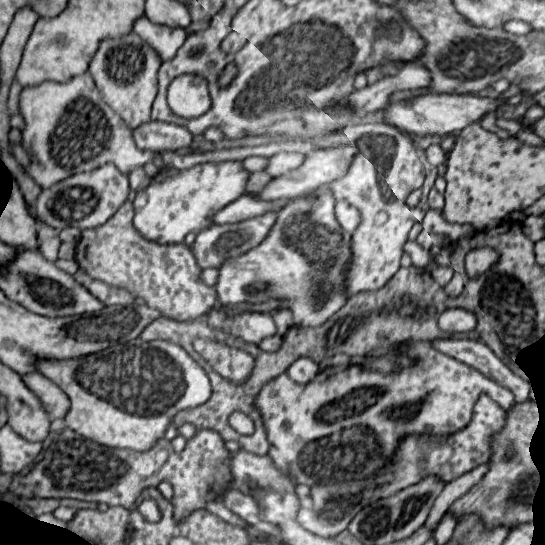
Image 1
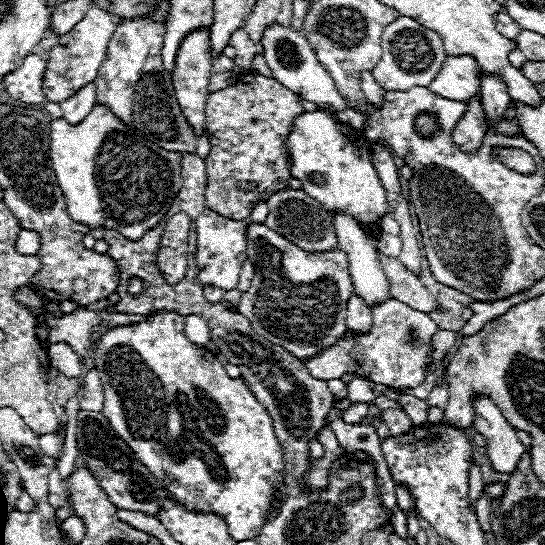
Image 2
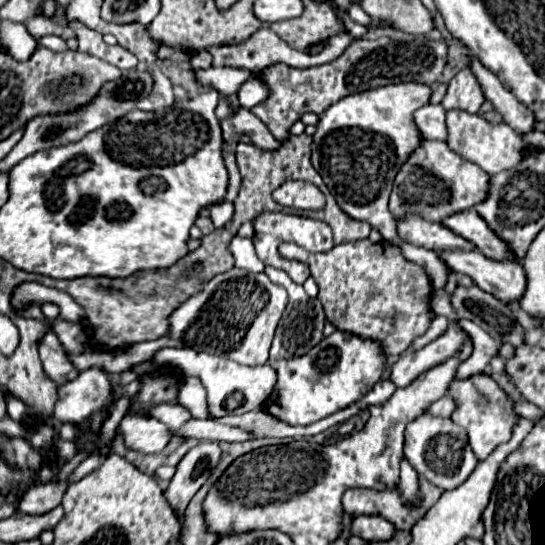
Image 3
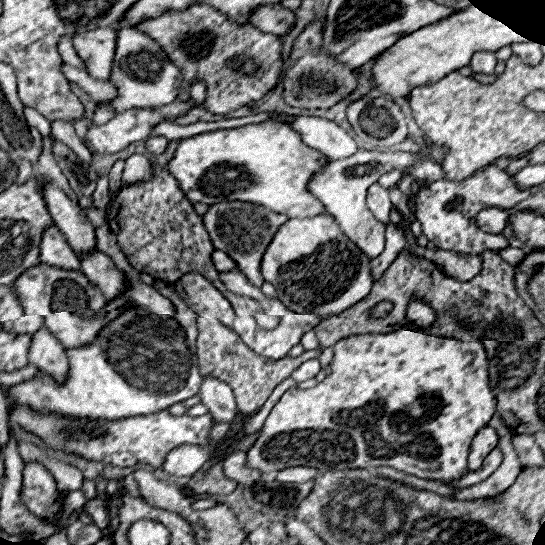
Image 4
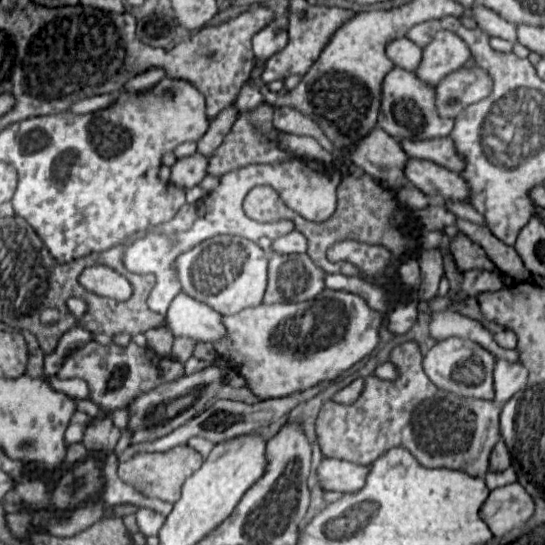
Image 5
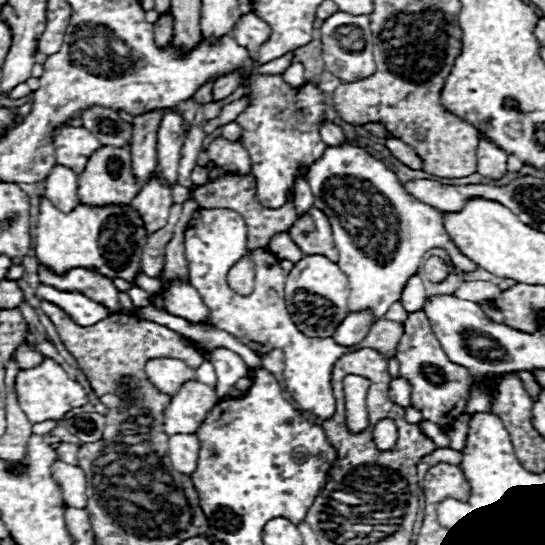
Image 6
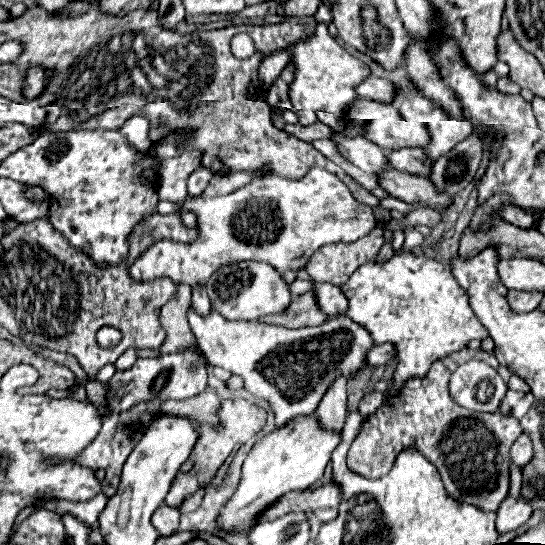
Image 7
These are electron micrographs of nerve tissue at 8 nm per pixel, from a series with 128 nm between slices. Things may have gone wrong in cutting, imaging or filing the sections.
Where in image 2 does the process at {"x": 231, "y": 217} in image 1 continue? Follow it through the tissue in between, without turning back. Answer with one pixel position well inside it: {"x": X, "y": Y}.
{"x": 370, "y": 282}

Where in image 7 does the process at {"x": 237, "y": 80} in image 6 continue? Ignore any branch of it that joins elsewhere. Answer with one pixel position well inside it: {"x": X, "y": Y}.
{"x": 513, "y": 242}

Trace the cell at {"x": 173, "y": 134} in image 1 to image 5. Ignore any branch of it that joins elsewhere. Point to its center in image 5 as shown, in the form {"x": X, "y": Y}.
{"x": 506, "y": 338}

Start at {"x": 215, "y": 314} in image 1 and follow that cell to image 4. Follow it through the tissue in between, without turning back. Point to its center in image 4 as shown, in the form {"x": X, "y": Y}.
{"x": 208, "y": 303}

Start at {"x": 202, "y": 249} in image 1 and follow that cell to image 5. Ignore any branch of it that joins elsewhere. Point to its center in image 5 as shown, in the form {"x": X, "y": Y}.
{"x": 294, "y": 278}

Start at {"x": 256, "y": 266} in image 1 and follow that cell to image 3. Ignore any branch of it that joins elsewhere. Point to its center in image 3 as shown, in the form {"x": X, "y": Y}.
{"x": 241, "y": 316}

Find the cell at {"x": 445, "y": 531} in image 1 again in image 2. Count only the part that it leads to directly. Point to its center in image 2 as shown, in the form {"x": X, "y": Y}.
{"x": 73, "y": 527}

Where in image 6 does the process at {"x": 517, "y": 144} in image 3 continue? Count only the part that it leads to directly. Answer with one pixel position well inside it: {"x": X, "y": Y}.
{"x": 107, "y": 124}

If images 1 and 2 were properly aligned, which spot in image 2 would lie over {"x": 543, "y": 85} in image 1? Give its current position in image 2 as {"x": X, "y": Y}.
{"x": 540, "y": 473}

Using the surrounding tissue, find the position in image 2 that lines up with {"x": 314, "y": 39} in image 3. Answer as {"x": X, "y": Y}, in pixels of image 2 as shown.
{"x": 13, "y": 245}

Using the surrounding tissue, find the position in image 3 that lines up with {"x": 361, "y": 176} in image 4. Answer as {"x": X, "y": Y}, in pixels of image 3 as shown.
{"x": 213, "y": 411}

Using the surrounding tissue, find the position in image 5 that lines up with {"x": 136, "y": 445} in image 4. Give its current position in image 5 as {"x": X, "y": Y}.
{"x": 315, "y": 27}

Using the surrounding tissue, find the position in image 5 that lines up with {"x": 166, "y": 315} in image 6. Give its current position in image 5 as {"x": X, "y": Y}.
{"x": 243, "y": 126}

